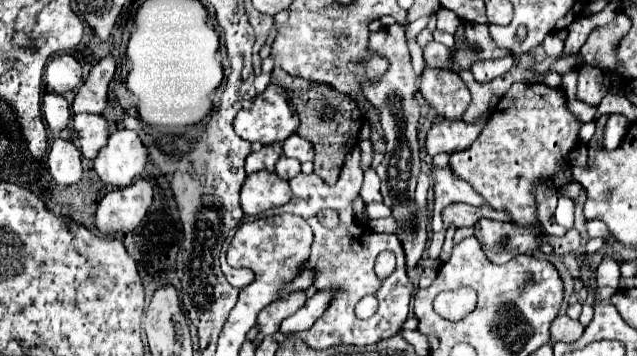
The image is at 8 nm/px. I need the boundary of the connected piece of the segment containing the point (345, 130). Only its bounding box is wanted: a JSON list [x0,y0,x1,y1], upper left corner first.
[270,67,362,185]

